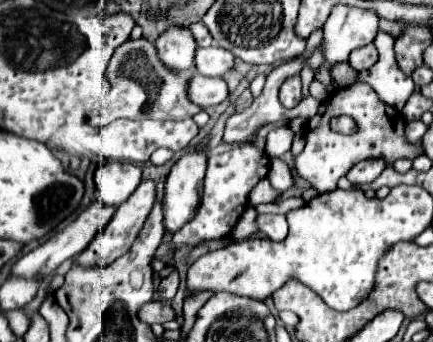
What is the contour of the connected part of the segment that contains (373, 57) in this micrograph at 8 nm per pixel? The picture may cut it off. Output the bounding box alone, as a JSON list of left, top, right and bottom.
[351,44,377,70]

